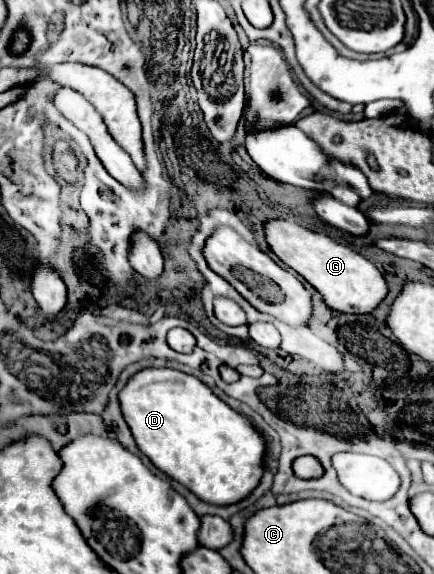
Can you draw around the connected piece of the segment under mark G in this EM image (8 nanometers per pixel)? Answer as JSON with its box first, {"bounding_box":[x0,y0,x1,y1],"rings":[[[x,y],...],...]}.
{"bounding_box":[265,219,389,315],"rings":[[[285,219],[269,221],[265,233],[271,251],[303,279],[307,279],[323,295],[329,309],[345,315],[373,313],[373,309],[377,309],[377,305],[387,297],[389,285],[381,271],[351,247]]]}

